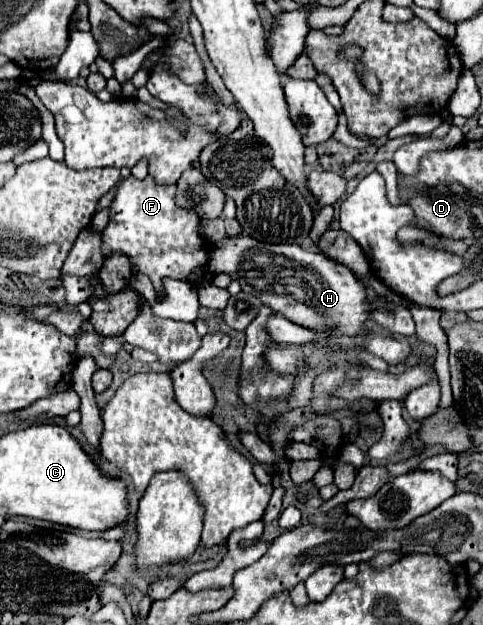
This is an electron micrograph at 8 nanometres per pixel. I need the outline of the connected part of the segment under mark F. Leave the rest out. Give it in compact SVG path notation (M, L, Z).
M130 176L118 186L108 228L102 232L102 254L106 258L112 252L128 256L132 272L140 272L152 280L158 302L166 298L164 278L188 282L188 276L204 268L210 256L208 242L200 234L200 218L194 210L176 204L176 184L158 186L150 176L144 180Z

